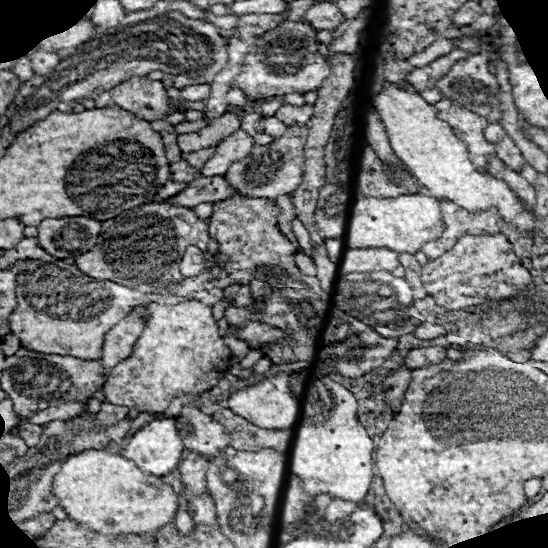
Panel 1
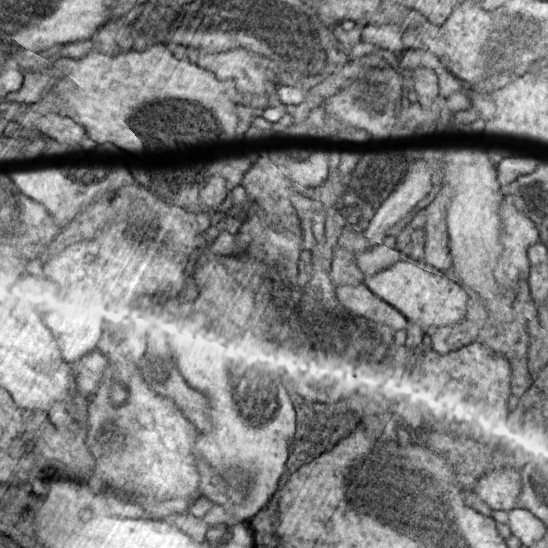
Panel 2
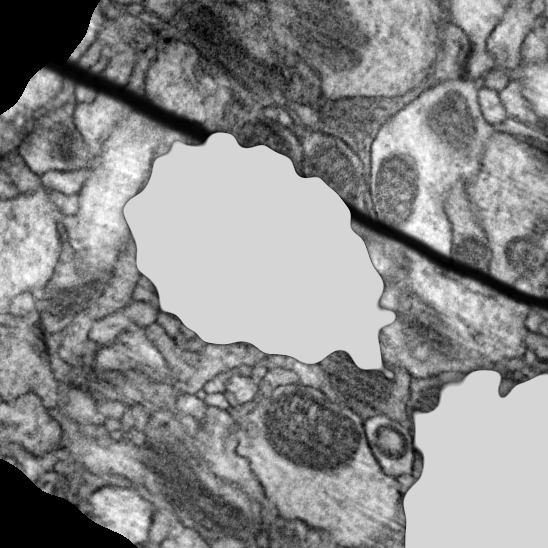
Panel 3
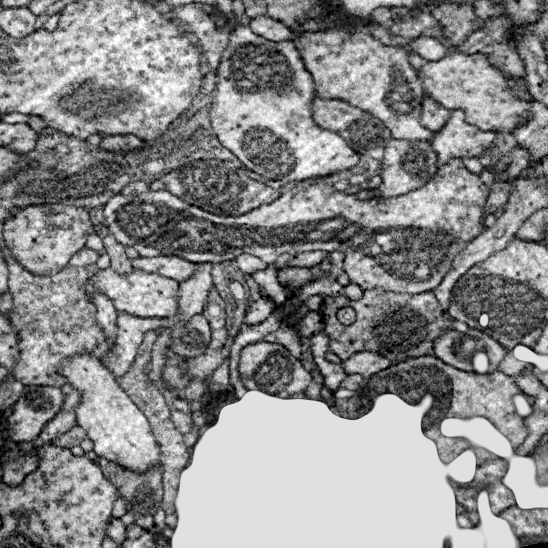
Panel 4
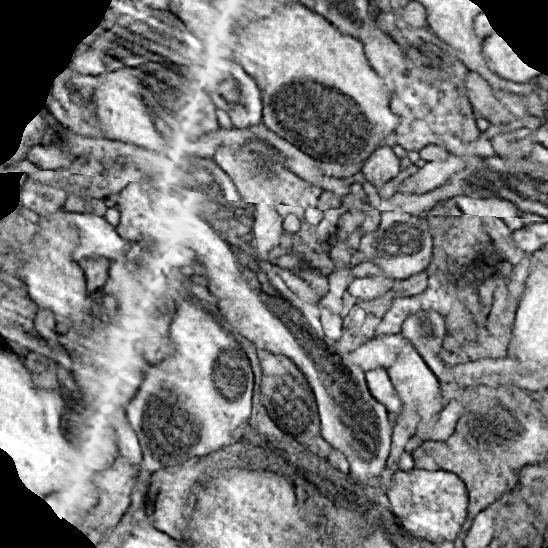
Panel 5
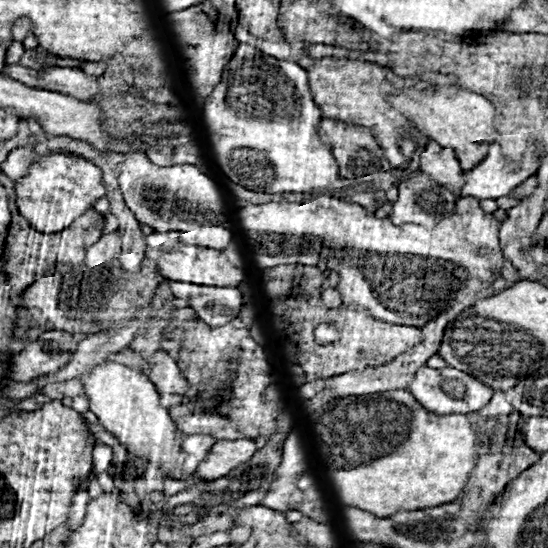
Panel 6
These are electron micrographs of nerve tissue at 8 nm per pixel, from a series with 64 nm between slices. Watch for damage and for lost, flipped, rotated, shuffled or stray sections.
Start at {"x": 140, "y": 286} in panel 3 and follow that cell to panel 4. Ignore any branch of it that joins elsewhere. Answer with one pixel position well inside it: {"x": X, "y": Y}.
{"x": 183, "y": 422}

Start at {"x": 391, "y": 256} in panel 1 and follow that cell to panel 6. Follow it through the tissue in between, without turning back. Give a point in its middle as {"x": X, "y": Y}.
{"x": 212, "y": 237}

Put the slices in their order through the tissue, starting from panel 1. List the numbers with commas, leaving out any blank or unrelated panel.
1, 2, 3, 4, 5, 6

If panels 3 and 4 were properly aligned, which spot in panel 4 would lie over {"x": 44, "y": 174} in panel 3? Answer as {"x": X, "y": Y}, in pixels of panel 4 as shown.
{"x": 39, "y": 435}

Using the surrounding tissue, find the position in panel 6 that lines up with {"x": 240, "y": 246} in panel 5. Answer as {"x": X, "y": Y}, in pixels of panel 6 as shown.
{"x": 364, "y": 259}

